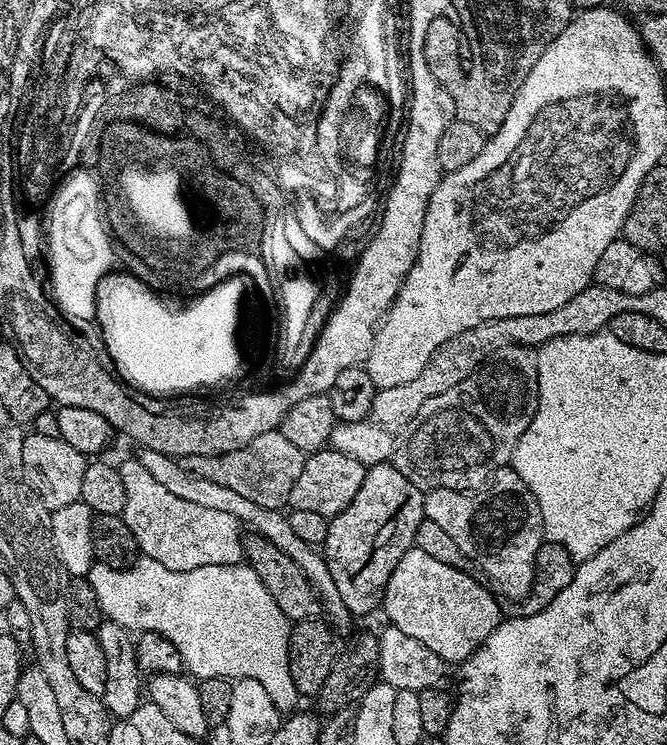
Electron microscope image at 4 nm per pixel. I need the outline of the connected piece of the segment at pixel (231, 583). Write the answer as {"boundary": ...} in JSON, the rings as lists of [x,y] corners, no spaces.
{"boundary":[[[141,555],[127,568],[111,568],[99,562],[93,563],[86,578],[90,586],[94,586],[94,594],[98,594],[98,606],[102,606],[107,619],[133,634],[162,634],[180,651],[184,668],[193,677],[201,681],[212,680],[215,676],[257,680],[266,686],[266,692],[281,713],[291,713],[297,707],[298,693],[294,678],[290,678],[288,665],[290,621],[284,617],[282,610],[278,610],[278,602],[270,598],[270,590],[262,586],[262,578],[258,578],[258,574],[247,563],[198,566],[198,570],[175,572],[162,566],[162,562],[154,562],[148,556]]]}

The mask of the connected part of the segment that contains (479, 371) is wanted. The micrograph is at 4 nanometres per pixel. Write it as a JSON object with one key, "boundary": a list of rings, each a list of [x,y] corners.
{"boundary":[[[509,343],[494,352],[481,368],[480,365],[473,367],[470,375],[462,382],[422,402],[418,414],[412,419],[410,431],[395,453],[394,463],[398,471],[406,474],[406,478],[410,478],[410,482],[414,482],[414,486],[421,490],[449,488],[455,492],[470,492],[479,489],[483,485],[480,483],[491,472],[499,473],[499,468],[511,461],[522,434],[530,426],[540,397],[536,352],[525,344]]]}

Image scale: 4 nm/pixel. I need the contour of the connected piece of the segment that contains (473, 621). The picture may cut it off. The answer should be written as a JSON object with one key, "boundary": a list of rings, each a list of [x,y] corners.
{"boundary":[[[413,546],[409,552],[402,554],[402,562],[394,566],[394,574],[390,574],[390,582],[386,582],[384,587],[382,612],[388,615],[387,623],[402,630],[402,634],[422,642],[422,646],[434,650],[434,654],[438,654],[438,658],[442,658],[445,665],[463,664],[466,658],[470,658],[470,654],[478,650],[478,646],[482,646],[482,642],[486,642],[486,638],[490,638],[490,634],[502,619],[501,601],[494,595],[493,589],[483,588],[470,573],[471,571],[463,568],[446,566],[446,562],[438,562],[438,558],[433,558]]]}

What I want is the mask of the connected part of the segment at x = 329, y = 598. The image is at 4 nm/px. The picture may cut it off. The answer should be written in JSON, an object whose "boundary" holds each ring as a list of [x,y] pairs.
{"boundary":[[[143,448],[139,451],[138,459],[146,470],[162,486],[169,490],[170,494],[175,494],[178,498],[183,498],[188,502],[197,503],[198,506],[205,507],[208,510],[225,511],[226,514],[234,514],[239,518],[243,525],[248,525],[257,535],[273,542],[278,550],[282,550],[284,554],[293,558],[298,566],[302,566],[303,573],[306,574],[310,582],[315,586],[315,590],[319,595],[323,613],[332,621],[333,627],[342,631],[346,629],[352,622],[352,615],[346,609],[346,604],[342,600],[342,596],[338,592],[338,586],[334,583],[334,578],[330,575],[330,570],[323,555],[313,546],[296,537],[294,530],[291,529],[287,515],[276,508],[258,506],[257,503],[248,501],[242,494],[235,493],[234,490],[227,489],[216,482],[207,481],[206,478],[198,478],[197,475],[190,474],[184,470],[180,462],[175,457],[160,454],[158,451],[152,451],[149,448]]]}

